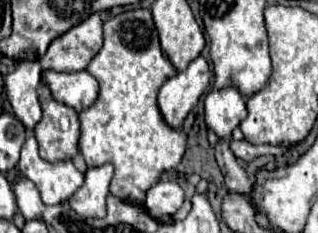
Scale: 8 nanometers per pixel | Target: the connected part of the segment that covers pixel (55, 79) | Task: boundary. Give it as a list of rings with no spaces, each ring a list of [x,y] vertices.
[[[46,70],[44,80],[52,90],[56,102],[62,102],[76,112],[92,106],[98,96],[98,82],[86,70],[82,72],[54,72]]]

